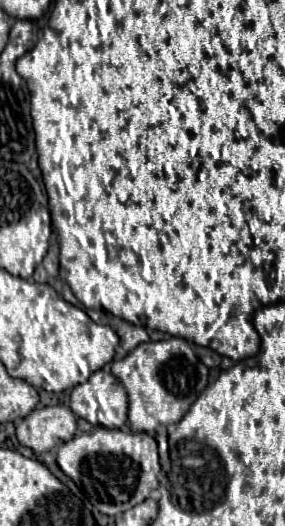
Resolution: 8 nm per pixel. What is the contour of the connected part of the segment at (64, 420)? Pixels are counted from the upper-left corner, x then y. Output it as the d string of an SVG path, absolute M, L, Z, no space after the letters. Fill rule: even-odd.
M39 406L17 422L17 440L35 450L47 452L73 438L77 420L67 406Z

